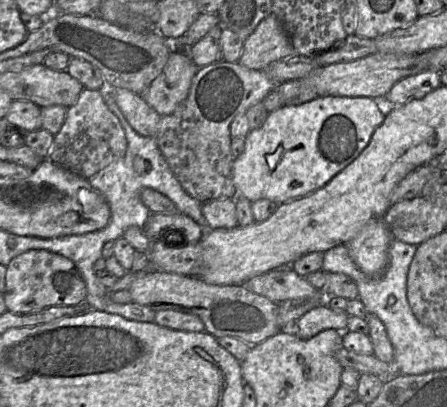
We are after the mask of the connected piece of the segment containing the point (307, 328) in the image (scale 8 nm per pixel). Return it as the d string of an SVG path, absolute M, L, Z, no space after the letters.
M321 304L303 314L291 329L301 339L309 339L327 329L346 331L348 318L346 311Z

